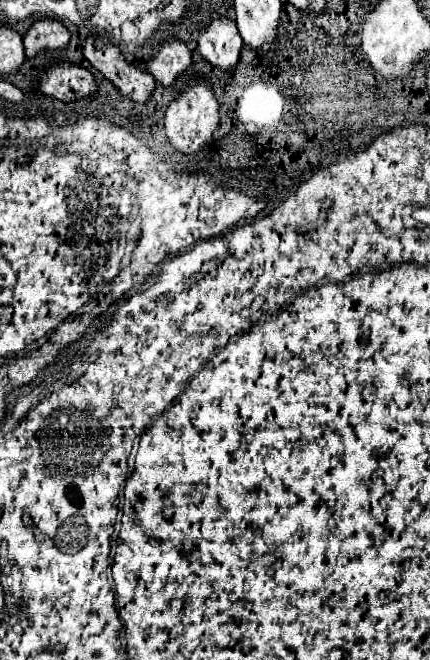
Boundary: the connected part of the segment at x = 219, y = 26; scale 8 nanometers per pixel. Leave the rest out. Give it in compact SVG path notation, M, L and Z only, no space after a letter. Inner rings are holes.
M213 18L199 32L199 50L201 54L217 68L233 70L239 62L239 52L243 48L243 40L233 20L229 18Z

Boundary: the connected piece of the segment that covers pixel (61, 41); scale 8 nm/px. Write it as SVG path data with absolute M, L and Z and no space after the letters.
M37 20L31 24L27 34L23 36L27 58L37 56L43 48L61 50L69 44L69 30L59 20Z

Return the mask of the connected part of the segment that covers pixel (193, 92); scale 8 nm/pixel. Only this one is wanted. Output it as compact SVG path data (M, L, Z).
M201 78L195 84L187 84L185 90L173 98L165 112L165 132L175 150L181 154L197 154L207 142L213 140L213 132L219 126L219 102L211 90L211 84L205 84Z

